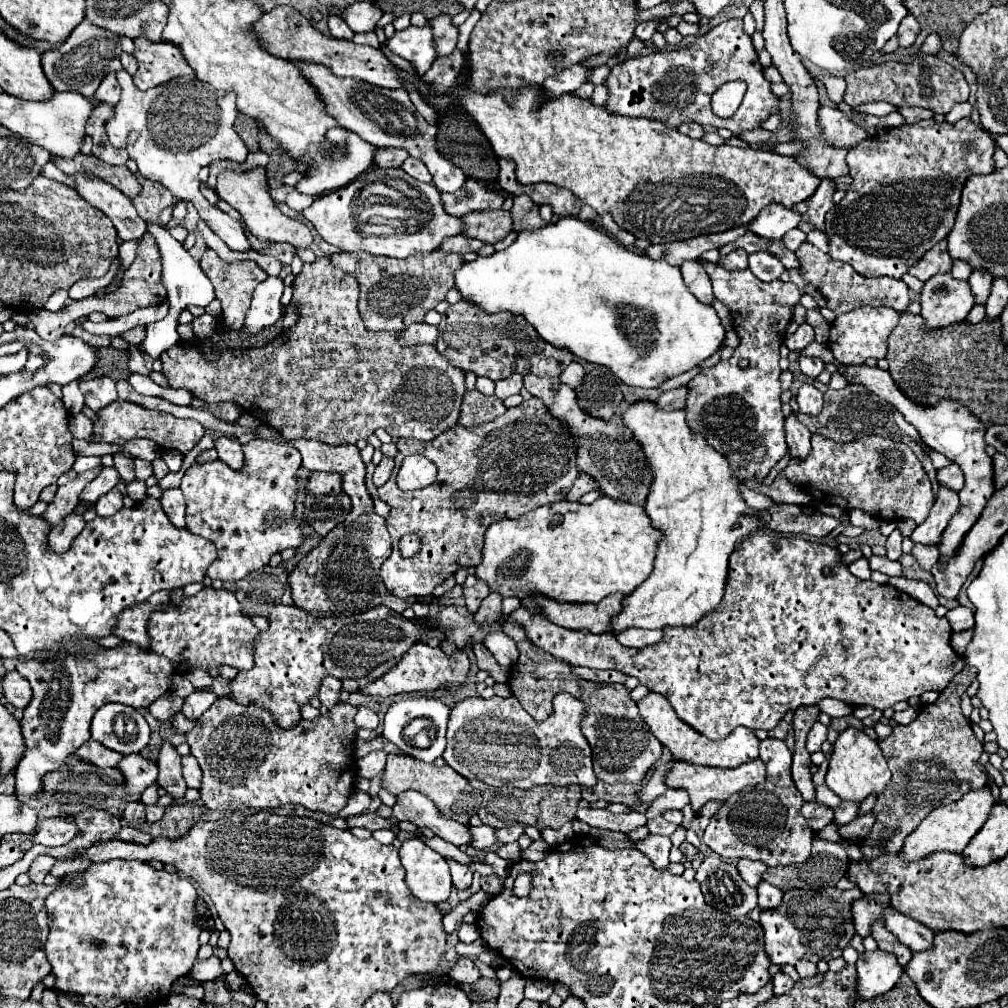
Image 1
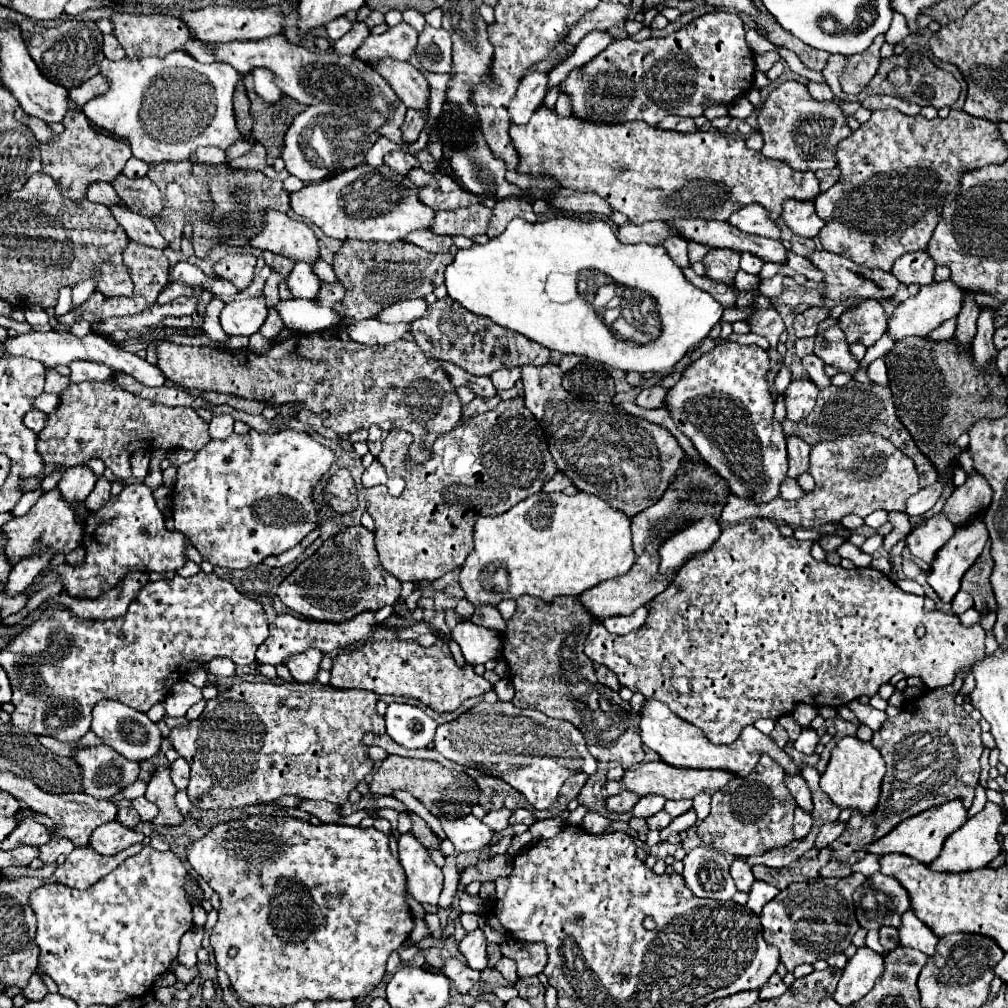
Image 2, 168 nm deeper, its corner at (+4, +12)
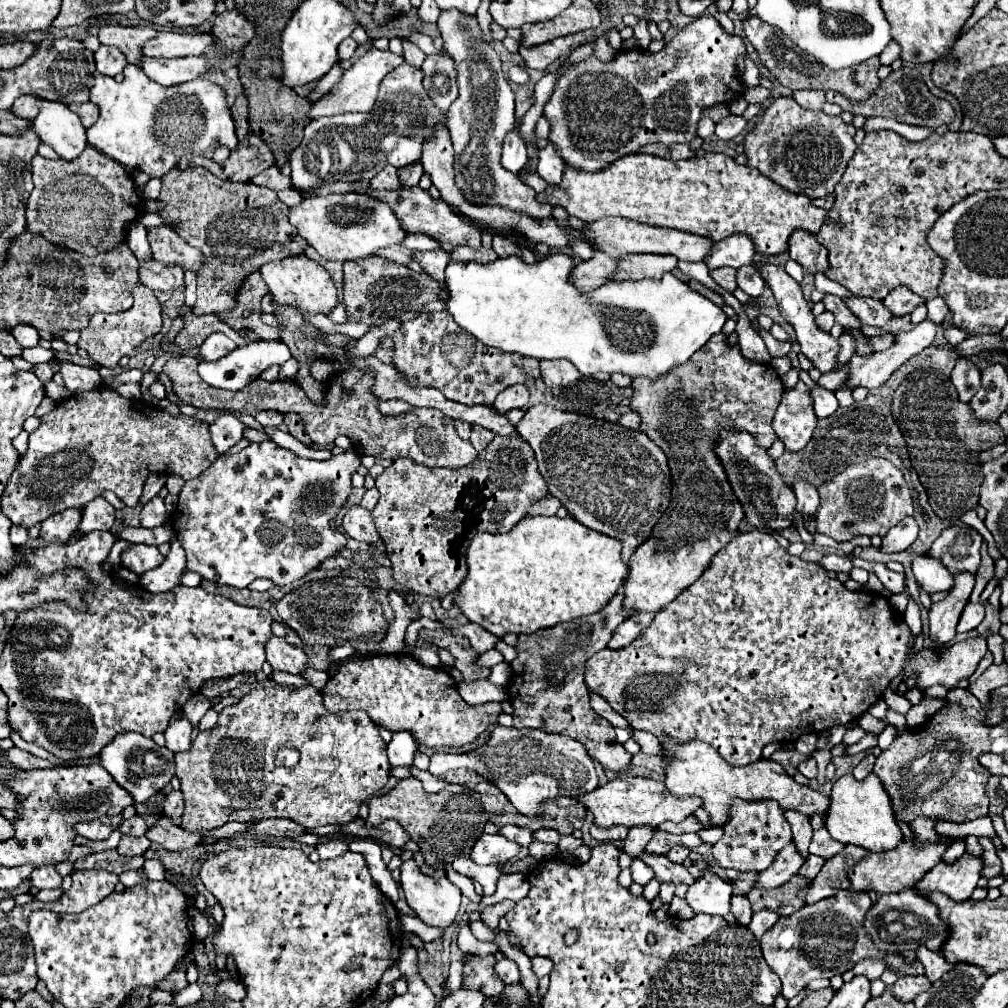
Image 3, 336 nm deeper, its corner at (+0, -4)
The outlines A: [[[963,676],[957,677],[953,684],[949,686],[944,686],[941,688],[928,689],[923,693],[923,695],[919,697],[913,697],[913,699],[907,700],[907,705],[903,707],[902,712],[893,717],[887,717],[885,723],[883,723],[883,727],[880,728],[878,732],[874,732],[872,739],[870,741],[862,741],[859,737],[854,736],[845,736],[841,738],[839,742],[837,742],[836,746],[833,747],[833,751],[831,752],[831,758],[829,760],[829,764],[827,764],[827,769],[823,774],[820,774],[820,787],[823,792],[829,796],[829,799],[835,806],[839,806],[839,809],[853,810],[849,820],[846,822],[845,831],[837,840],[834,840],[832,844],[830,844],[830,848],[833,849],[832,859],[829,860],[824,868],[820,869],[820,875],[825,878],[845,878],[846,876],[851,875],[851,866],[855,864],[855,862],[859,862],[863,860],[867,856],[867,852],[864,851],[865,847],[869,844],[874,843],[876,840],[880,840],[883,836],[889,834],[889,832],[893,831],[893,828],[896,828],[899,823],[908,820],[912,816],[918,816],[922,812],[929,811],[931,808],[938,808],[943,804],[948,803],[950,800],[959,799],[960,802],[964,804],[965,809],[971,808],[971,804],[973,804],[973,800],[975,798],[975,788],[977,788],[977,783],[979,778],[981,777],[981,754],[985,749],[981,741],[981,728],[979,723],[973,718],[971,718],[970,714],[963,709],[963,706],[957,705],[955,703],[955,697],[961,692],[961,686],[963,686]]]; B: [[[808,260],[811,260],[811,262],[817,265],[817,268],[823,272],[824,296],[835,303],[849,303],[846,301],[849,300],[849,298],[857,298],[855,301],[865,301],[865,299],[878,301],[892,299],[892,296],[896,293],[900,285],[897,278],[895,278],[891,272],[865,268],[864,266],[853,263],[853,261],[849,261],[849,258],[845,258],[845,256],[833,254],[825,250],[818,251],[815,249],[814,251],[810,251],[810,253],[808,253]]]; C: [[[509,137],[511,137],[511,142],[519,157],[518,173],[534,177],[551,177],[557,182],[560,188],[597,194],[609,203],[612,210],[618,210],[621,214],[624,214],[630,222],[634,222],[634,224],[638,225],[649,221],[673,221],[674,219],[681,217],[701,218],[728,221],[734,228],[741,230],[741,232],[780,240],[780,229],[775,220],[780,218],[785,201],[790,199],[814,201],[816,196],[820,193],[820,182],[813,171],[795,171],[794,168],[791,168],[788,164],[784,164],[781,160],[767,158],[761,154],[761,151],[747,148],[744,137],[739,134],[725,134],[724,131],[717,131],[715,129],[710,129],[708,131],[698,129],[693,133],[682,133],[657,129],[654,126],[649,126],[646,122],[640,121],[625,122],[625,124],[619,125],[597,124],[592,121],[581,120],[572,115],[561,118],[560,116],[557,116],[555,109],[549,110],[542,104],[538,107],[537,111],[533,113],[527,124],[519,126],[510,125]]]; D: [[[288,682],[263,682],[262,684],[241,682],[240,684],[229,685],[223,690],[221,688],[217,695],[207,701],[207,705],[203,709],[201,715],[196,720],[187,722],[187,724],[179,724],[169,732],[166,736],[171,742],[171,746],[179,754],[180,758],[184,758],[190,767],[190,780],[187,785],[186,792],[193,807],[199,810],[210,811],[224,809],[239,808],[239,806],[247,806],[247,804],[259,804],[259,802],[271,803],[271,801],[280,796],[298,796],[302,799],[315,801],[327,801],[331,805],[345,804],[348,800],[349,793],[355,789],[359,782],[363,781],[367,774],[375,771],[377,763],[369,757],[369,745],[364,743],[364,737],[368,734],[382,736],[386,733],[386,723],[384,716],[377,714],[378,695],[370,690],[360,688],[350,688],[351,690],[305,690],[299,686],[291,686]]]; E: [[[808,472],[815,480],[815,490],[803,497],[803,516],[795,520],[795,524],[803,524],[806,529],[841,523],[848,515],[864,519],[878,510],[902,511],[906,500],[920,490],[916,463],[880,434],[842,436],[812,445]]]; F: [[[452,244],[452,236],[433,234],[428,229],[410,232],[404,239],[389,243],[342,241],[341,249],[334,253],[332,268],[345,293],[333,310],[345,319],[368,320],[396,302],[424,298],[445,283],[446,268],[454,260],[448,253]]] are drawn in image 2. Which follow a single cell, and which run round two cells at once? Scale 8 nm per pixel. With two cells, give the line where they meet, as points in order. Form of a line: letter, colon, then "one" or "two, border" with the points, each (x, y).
A: two, border (870, 740), (885, 765), (880, 795), (870, 813), (863, 815), (853, 811)
B: one
C: two, border (728, 221), (728, 218), (737, 209), (754, 202), (762, 205), (768, 216), (774, 221)
D: one
E: one
F: two, border (403, 241), (419, 245), (431, 252), (447, 253)

